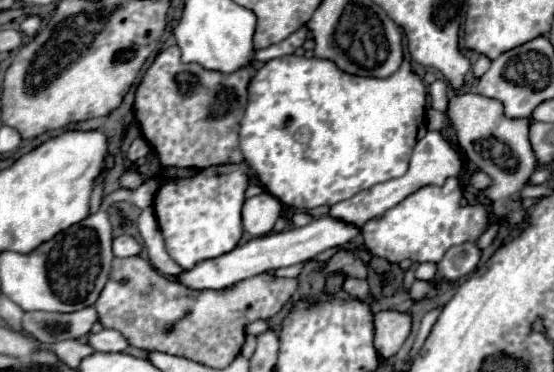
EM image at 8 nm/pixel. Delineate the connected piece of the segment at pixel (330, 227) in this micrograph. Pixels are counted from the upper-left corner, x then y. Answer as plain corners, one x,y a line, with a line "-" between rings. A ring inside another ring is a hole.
323,216
319,220
309,222
303,228
291,228
285,232
271,232
271,234
265,234
259,238
251,238
249,242
237,246
235,250
227,252
225,256
217,256
213,260
203,260
201,264
195,264
191,270
185,270
175,278
179,284
185,284
185,288
193,288
193,290
225,290
245,278
251,278
251,276
263,274
263,272
273,272
277,268
293,266
299,262
307,262
323,250
347,244
357,234
359,234
359,230
355,226
349,226
331,216

